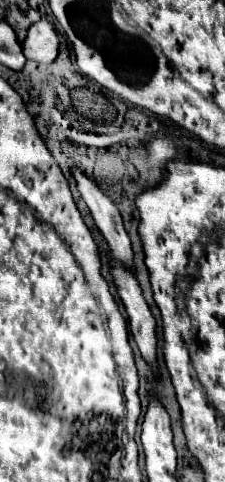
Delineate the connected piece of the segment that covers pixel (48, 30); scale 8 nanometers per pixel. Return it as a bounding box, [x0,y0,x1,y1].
[23,19,59,63]

